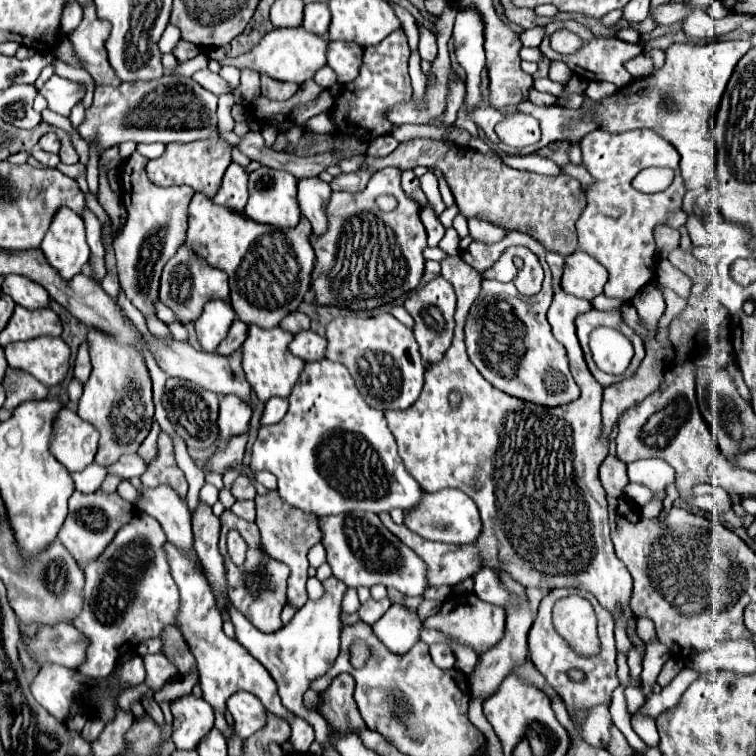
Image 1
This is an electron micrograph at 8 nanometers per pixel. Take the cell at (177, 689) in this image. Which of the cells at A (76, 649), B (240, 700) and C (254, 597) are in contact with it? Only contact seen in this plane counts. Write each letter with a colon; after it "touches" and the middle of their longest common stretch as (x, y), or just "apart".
A: apart
B: apart
C: apart

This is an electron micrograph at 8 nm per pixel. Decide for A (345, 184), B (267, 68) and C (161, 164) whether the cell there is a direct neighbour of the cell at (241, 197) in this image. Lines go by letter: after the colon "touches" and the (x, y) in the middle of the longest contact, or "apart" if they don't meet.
A: apart
B: apart
C: touches (221, 180)

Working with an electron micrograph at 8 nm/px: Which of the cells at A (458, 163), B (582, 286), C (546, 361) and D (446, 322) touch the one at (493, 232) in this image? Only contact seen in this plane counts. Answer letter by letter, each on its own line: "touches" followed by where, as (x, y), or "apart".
A: touches (489, 222)
B: apart
C: touches (489, 243)
D: apart

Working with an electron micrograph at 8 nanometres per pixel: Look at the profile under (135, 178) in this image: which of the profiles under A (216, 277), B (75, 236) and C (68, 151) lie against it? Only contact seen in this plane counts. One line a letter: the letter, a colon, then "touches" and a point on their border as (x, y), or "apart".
A: touches (162, 270)
B: apart
C: apart

